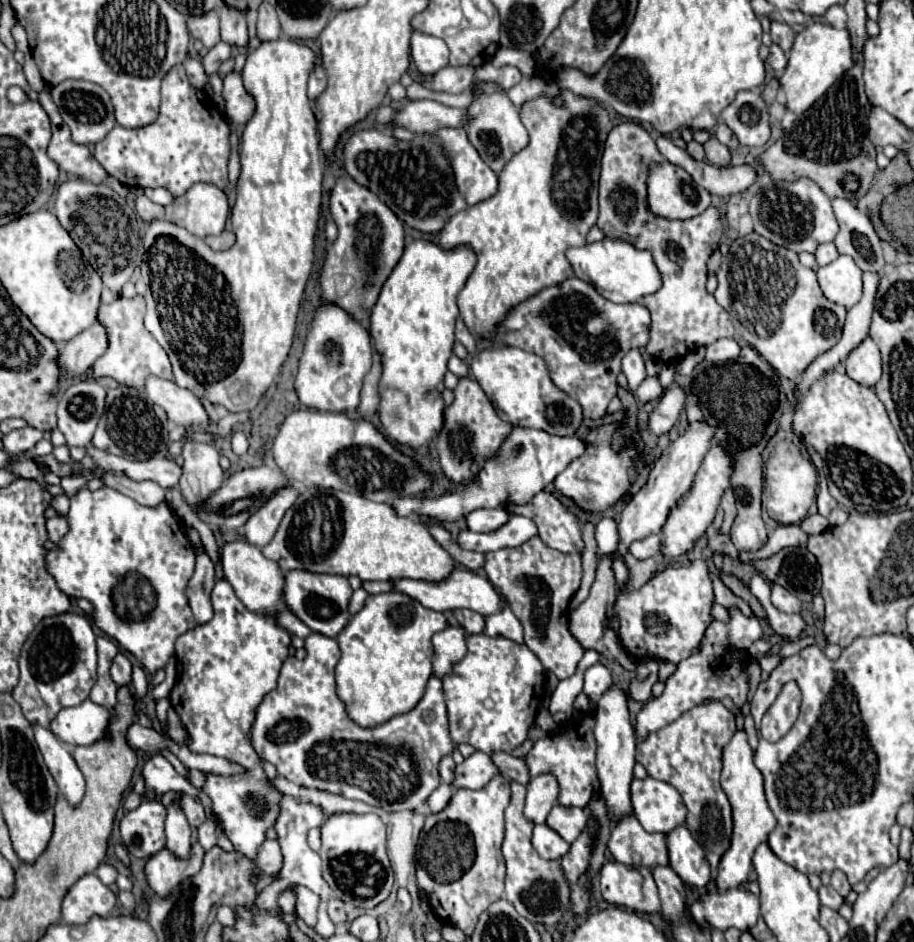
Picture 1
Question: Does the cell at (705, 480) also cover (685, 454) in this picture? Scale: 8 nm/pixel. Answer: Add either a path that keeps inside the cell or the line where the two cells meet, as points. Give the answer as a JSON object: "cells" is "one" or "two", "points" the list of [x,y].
{"cells":"two","points":[[661,533],[670,511],[690,490],[704,457],[715,442]]}

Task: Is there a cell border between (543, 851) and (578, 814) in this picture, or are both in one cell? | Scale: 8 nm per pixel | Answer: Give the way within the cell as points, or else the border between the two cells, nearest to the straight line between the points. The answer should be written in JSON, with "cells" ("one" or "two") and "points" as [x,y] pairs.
{"cells":"two","points":[[545,824],[570,844]]}

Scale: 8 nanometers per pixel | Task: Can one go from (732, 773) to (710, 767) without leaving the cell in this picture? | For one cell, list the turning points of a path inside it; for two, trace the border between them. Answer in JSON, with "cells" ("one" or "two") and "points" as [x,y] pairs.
{"cells":"two","points":[[732,813],[728,796],[724,793],[721,786],[721,772],[723,769],[722,749],[724,745],[730,742],[735,733]]}

